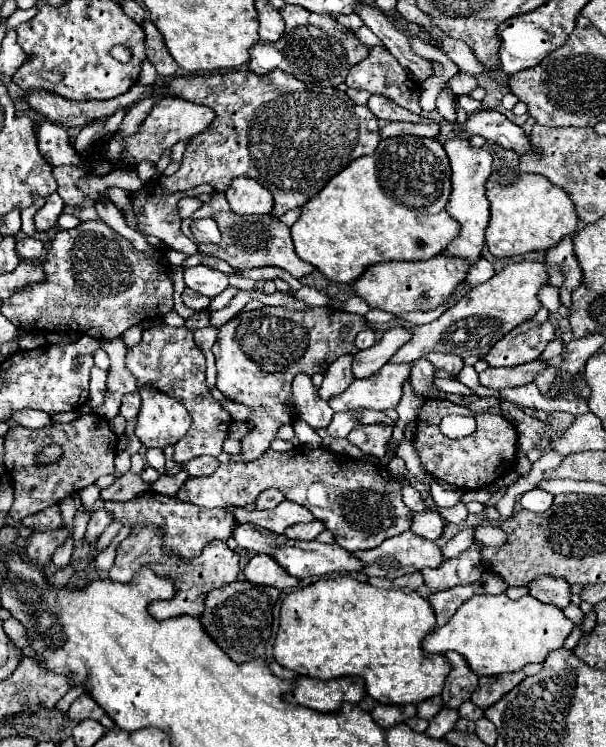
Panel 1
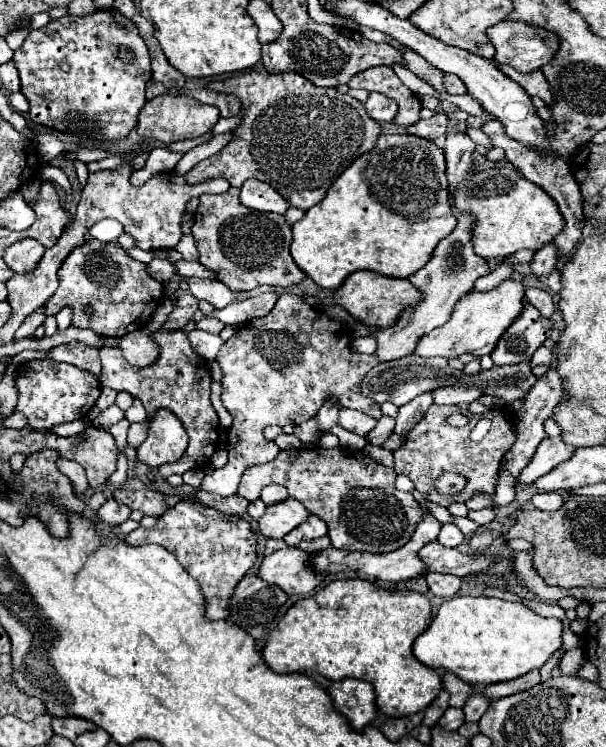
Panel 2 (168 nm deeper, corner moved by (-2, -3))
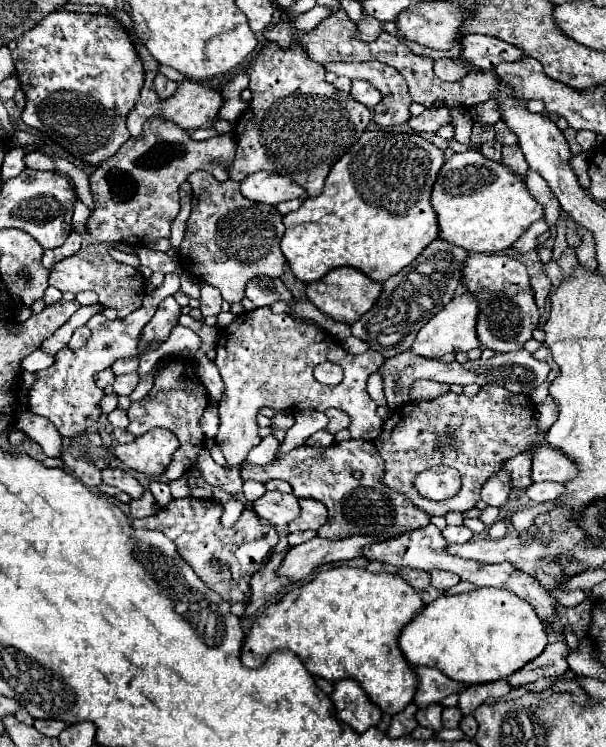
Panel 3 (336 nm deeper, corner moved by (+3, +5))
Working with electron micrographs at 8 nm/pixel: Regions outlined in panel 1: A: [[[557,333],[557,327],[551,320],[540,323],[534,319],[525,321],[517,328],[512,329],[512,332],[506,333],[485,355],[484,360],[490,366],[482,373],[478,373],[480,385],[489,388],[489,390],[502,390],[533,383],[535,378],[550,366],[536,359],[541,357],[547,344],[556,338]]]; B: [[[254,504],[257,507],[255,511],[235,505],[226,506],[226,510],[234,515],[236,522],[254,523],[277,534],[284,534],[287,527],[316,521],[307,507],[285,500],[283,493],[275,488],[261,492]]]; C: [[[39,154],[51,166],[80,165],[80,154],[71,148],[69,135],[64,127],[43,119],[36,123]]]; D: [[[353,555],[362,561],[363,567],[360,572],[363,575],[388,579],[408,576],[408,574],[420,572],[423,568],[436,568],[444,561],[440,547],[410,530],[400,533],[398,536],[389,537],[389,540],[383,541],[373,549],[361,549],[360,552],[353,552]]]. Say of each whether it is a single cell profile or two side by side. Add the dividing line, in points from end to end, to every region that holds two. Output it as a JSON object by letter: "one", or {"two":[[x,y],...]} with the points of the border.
{"A":{"two":[[535,360],[523,362],[515,366],[489,366]]},"B":{"two":[[284,500],[270,509],[256,510]]},"C":"one","D":"one"}

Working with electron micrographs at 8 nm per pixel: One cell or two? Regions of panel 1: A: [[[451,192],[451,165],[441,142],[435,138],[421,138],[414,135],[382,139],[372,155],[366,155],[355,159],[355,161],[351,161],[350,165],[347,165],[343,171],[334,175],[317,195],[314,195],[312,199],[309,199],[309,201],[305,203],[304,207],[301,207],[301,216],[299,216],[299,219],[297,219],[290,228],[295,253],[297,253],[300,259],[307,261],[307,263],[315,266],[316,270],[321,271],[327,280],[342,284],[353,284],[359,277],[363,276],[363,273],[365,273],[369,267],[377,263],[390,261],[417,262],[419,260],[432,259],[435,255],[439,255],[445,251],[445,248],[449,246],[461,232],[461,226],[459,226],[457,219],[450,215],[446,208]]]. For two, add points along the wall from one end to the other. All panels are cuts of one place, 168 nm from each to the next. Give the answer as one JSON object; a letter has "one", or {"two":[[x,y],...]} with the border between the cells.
{"A":"one"}

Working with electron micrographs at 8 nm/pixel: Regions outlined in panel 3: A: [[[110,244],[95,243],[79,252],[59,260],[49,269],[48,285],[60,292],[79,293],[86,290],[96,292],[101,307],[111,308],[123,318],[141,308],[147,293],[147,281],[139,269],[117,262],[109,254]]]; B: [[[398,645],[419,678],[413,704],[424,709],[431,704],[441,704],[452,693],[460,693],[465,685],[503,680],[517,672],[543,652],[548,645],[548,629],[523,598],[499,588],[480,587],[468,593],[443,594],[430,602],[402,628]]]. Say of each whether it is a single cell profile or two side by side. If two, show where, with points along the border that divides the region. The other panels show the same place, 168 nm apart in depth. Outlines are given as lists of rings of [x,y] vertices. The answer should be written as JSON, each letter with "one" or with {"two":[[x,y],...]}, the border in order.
{"A":"one","B":{"two":[[415,667],[436,667],[450,678],[464,685]]}}

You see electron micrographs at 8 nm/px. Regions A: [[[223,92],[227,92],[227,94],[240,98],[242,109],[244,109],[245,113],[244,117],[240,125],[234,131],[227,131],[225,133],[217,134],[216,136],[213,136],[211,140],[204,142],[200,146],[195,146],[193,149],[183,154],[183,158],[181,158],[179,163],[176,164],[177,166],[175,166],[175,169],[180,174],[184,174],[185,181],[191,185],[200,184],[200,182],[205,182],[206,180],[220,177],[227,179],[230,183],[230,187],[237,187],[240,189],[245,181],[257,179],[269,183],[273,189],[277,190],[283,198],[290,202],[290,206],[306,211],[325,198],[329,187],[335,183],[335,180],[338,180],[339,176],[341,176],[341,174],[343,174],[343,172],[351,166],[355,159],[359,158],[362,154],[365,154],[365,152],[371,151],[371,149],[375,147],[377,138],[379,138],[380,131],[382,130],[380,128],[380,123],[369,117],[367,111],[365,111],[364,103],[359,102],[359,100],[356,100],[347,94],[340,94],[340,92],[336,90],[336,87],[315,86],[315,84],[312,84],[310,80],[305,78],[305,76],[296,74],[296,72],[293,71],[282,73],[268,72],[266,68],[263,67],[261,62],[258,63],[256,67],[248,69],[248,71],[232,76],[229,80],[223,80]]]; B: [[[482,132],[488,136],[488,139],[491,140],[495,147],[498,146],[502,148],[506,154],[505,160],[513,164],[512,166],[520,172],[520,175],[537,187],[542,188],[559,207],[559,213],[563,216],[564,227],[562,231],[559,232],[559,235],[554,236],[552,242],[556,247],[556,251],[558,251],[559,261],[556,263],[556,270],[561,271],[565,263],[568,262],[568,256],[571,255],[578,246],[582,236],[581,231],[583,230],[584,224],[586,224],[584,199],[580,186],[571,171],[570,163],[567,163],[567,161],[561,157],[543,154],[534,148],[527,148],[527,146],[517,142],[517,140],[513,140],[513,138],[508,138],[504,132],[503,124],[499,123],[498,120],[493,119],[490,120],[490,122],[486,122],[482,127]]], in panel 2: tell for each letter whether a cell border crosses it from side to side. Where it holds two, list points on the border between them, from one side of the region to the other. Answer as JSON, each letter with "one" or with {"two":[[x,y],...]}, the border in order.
{"A":{"two":[[233,131],[231,138],[219,151],[199,161],[184,174]]},"B":"one"}

